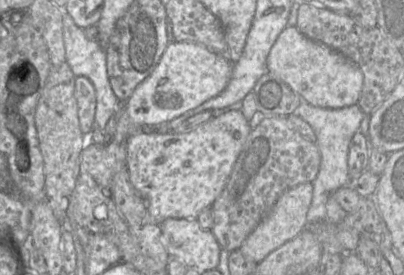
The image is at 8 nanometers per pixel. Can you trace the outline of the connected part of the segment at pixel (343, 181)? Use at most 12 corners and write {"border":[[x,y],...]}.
{"border":[[358,104],[293,112],[316,135],[321,155],[307,225],[348,181],[348,152],[365,113]]}

